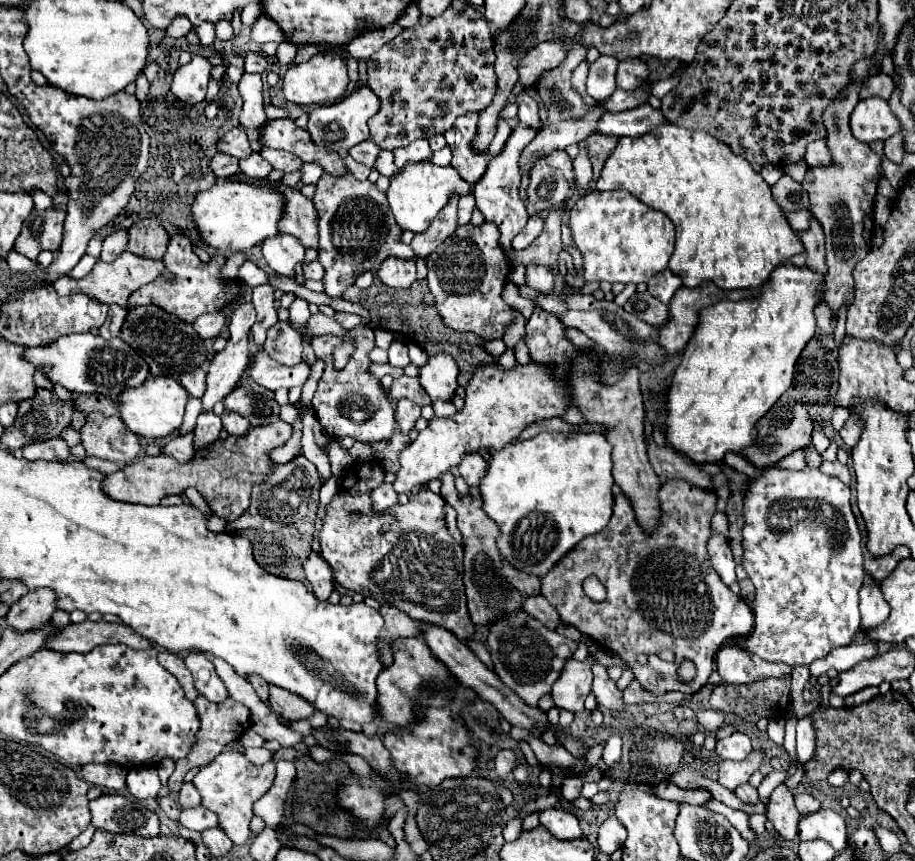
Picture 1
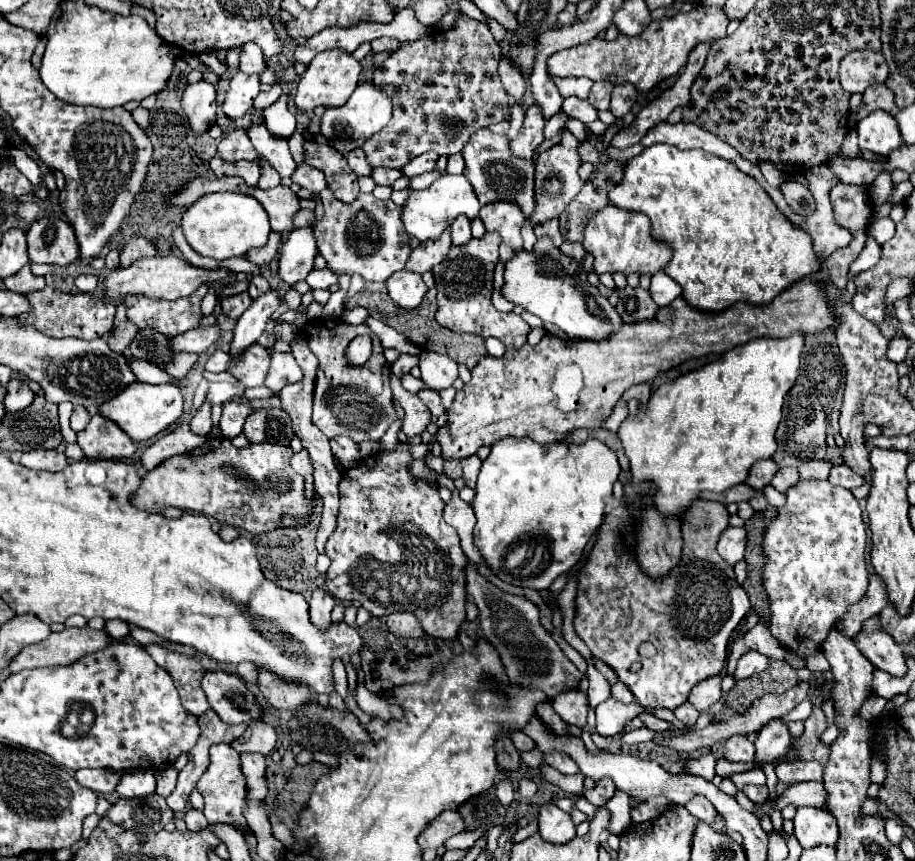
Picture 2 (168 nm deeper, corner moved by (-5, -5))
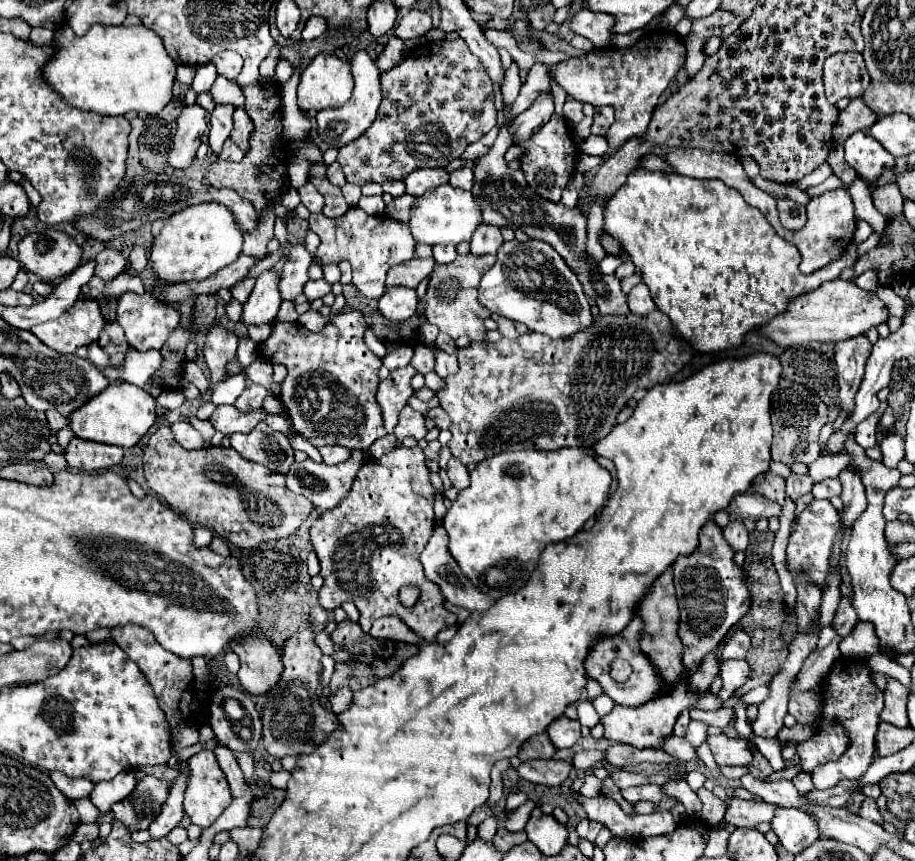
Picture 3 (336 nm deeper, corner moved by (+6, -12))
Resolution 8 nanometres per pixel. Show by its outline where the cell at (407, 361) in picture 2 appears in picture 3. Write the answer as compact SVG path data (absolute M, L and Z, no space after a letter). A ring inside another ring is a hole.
M407 365L407 367L391 371L389 377L379 383L377 403L381 407L381 415L383 415L387 433L393 433L399 411L407 405L407 399L413 395L413 389L411 389L413 375L415 375L415 369L411 365Z

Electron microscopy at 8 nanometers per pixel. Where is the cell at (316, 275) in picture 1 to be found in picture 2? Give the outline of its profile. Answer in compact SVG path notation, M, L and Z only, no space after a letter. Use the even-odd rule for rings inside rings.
M330 268L324 270L312 270L306 278L308 286L312 290L328 290L330 286L334 286L338 282L338 274L334 274Z

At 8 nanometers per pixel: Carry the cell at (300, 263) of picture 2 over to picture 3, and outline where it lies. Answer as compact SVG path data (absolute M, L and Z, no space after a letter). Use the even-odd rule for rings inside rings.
M303 243L291 245L289 255L283 259L283 269L279 279L279 291L283 299L293 301L303 291L303 285L309 281L307 269L311 263L313 263L313 257L309 255Z

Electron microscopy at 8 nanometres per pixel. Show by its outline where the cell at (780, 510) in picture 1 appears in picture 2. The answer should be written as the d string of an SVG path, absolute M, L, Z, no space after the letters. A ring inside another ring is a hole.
M804 480L786 492L786 506L764 534L768 562L762 570L770 600L770 632L802 658L816 654L850 602L866 594L866 528L858 500L830 482Z

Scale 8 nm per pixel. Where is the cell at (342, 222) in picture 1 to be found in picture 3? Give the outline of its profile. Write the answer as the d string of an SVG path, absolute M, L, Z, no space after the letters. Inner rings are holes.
M351 207L337 219L329 219L323 213L311 213L309 225L321 237L321 245L315 253L317 261L321 265L349 261L353 267L353 285L371 299L379 299L385 293L385 277L393 265L415 257L415 239L407 223L395 221L389 215L367 215L361 207Z

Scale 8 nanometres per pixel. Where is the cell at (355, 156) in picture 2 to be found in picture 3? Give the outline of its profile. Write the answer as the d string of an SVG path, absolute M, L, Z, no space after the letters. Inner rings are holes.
M335 161L335 163L331 163L329 167L327 167L327 179L333 183L333 185L339 185L339 187L343 187L345 185L345 177L343 177L343 169L341 169L341 165Z

